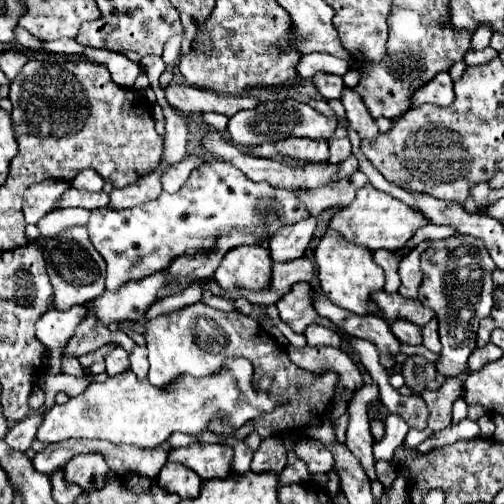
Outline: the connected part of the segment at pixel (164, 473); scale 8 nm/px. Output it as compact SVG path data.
M168 463L162 467L156 483L164 491L174 493L182 499L194 499L200 495L202 479L192 469L180 465L180 463Z

